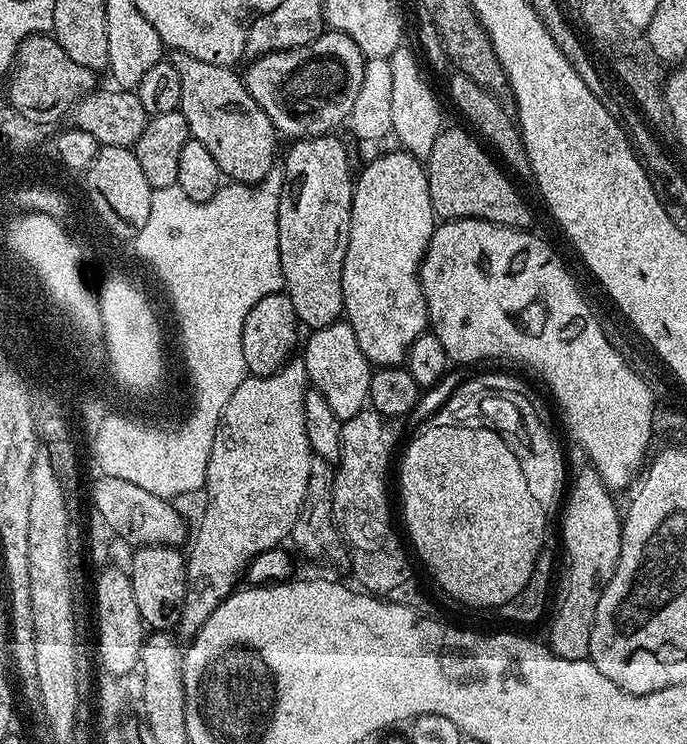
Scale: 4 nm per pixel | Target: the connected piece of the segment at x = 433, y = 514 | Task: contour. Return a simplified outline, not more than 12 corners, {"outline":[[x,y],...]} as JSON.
{"outline":[[428,426],[400,504],[432,580],[499,610],[546,514],[488,428]]}

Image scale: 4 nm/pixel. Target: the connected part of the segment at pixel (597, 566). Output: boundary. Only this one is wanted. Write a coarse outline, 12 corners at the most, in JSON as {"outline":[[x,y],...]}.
{"outline":[[584,466],[563,501],[568,573],[548,628],[558,658],[589,659],[620,557],[622,512]]}

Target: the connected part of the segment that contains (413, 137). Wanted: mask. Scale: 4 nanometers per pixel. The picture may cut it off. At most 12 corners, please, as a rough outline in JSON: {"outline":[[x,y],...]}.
{"outline":[[407,46],[388,57],[391,135],[427,158],[445,127],[440,100]]}

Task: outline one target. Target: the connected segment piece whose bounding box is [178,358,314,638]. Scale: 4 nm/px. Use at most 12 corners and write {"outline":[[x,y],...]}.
{"outline":[[304,361],[216,427],[178,625],[194,637],[291,537],[314,459]]}

